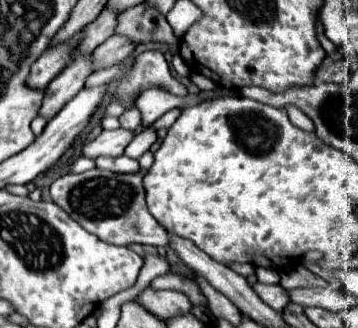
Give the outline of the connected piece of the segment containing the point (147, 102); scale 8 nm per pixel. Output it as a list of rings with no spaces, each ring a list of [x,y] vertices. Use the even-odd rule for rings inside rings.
[[[146,89],[140,93],[136,99],[136,107],[142,113],[142,127],[150,127],[158,117],[162,117],[166,111],[170,111],[170,105],[198,105],[202,99],[198,95],[188,95],[188,97],[176,97],[160,89]]]

